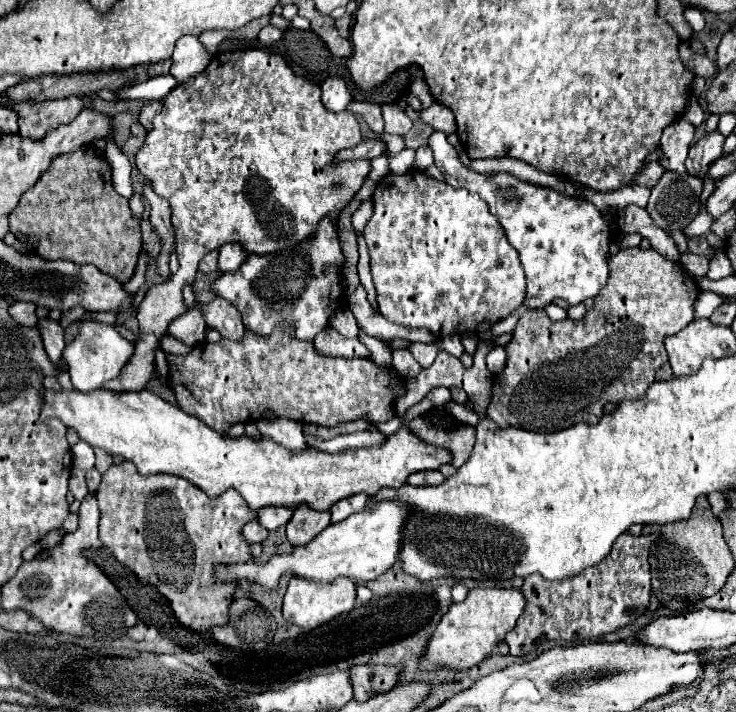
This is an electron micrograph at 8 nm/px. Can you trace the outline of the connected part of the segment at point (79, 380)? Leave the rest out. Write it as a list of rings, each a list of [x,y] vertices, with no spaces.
[[[84,320],[82,328],[76,336],[76,340],[64,348],[64,358],[68,362],[68,372],[72,378],[72,384],[76,390],[80,392],[90,392],[100,388],[104,382],[116,378],[122,368],[128,364],[128,360],[134,354],[134,344],[130,344],[128,340],[124,340],[114,326],[110,324],[102,324],[102,322],[92,322],[92,320]]]

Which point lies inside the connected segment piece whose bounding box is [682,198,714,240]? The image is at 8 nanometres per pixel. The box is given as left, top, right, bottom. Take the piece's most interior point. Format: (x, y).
(702, 221)

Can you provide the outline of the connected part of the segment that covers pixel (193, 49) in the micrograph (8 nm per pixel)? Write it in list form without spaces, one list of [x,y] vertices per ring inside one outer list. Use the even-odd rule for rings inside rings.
[[[182,36],[176,42],[176,50],[172,54],[172,70],[170,74],[182,84],[200,74],[208,62],[212,60],[212,54],[208,48],[196,38],[196,36]]]

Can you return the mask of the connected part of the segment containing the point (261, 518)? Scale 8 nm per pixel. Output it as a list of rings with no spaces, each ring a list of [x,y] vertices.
[[[266,506],[262,510],[258,510],[258,522],[268,528],[268,530],[276,530],[280,526],[284,526],[292,516],[292,510],[286,508],[274,508],[274,506]]]

